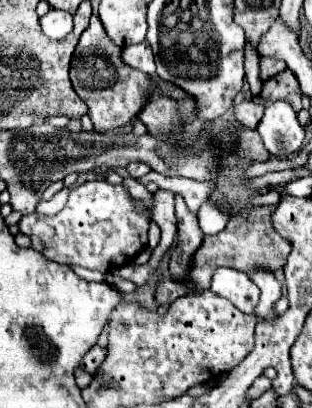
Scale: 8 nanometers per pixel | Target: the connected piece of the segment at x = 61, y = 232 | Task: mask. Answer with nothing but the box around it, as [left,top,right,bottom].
[19,180,149,272]

